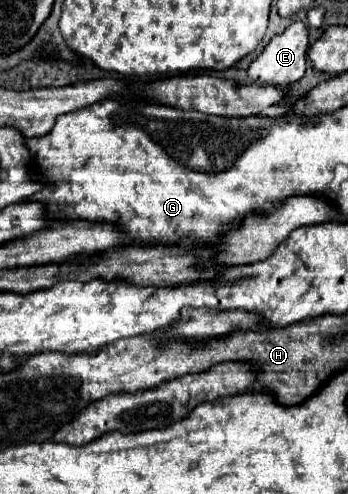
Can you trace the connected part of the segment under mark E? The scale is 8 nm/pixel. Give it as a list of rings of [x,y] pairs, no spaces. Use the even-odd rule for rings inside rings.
[[[302,21],[292,23],[284,33],[274,35],[264,51],[248,67],[248,83],[286,87],[304,77],[306,71],[306,51],[308,51],[308,27]]]

